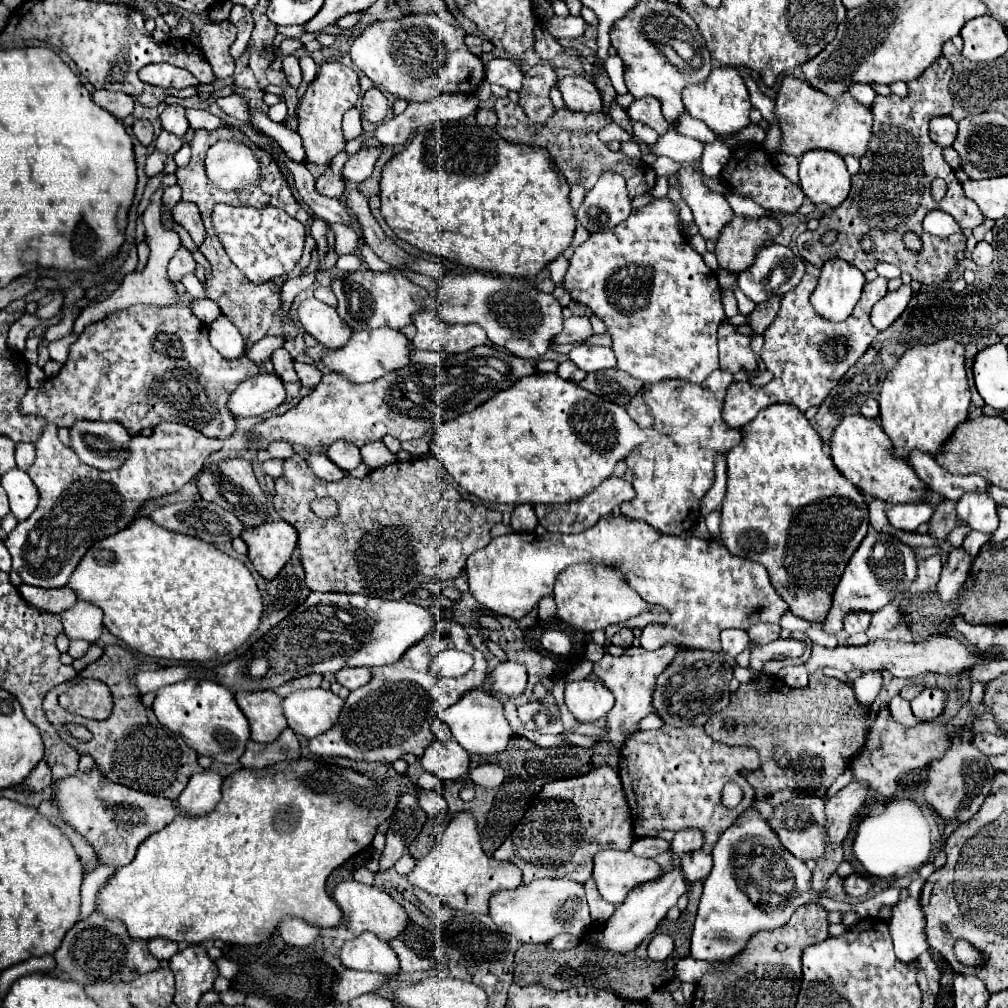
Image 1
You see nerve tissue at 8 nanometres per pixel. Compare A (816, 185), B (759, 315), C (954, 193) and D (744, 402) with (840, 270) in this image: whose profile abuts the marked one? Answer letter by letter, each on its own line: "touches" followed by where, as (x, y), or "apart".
A: apart
B: apart
C: touches (845, 261)
D: touches (831, 320)

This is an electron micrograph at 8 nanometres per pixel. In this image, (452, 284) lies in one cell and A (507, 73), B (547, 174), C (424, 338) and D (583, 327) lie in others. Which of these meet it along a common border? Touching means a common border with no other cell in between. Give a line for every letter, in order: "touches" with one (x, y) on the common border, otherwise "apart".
A: apart
B: touches (496, 274)
C: touches (458, 323)
D: touches (559, 332)

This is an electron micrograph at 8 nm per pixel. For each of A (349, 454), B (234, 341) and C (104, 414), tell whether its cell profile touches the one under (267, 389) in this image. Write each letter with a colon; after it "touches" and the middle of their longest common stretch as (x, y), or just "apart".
A: apart
B: apart
C: touches (237, 386)

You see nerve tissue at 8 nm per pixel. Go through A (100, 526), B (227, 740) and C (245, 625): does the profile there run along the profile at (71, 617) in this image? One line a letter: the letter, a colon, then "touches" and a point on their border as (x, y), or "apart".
A: apart
B: apart
C: touches (95, 605)

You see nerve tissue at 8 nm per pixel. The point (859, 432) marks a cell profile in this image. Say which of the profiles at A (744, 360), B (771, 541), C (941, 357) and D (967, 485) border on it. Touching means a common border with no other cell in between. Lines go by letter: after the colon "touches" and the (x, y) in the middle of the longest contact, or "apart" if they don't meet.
A: apart
B: touches (843, 475)
C: touches (891, 442)
D: touches (919, 477)

